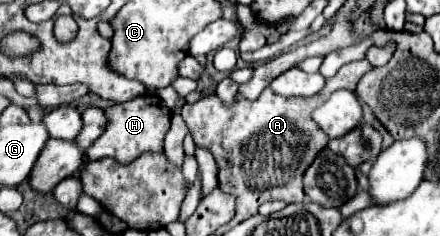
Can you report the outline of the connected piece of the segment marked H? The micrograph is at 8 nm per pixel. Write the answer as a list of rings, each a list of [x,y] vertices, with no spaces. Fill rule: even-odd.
[[[154,94],[112,104],[106,108],[106,118],[108,118],[108,126],[104,134],[88,148],[88,160],[100,160],[104,156],[112,156],[120,164],[128,164],[134,158],[138,158],[140,152],[162,150],[164,136],[170,128],[170,114],[166,114],[166,106]]]

